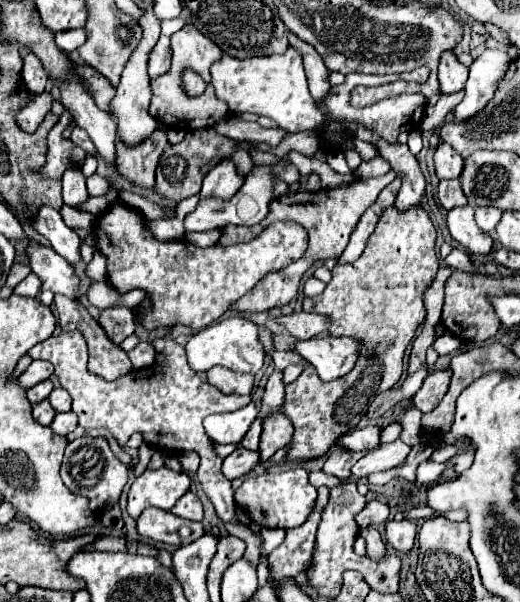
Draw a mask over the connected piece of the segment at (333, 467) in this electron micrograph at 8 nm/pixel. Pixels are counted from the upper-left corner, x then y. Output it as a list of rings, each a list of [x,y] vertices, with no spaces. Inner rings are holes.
[[[334,445],[328,453],[328,459],[324,463],[324,473],[328,475],[334,475],[334,477],[340,477],[340,479],[350,479],[348,475],[352,475],[352,465],[354,465],[354,453],[350,451],[344,451],[340,449],[338,445]]]

